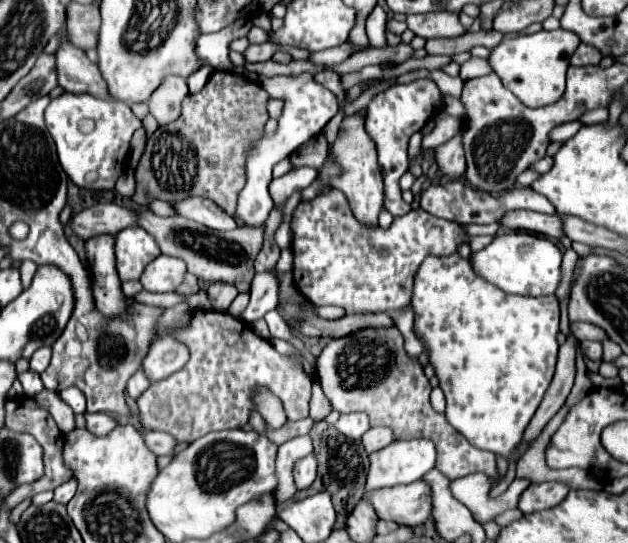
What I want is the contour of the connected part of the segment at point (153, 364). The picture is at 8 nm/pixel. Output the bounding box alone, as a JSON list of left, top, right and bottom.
[141,337,189,383]

